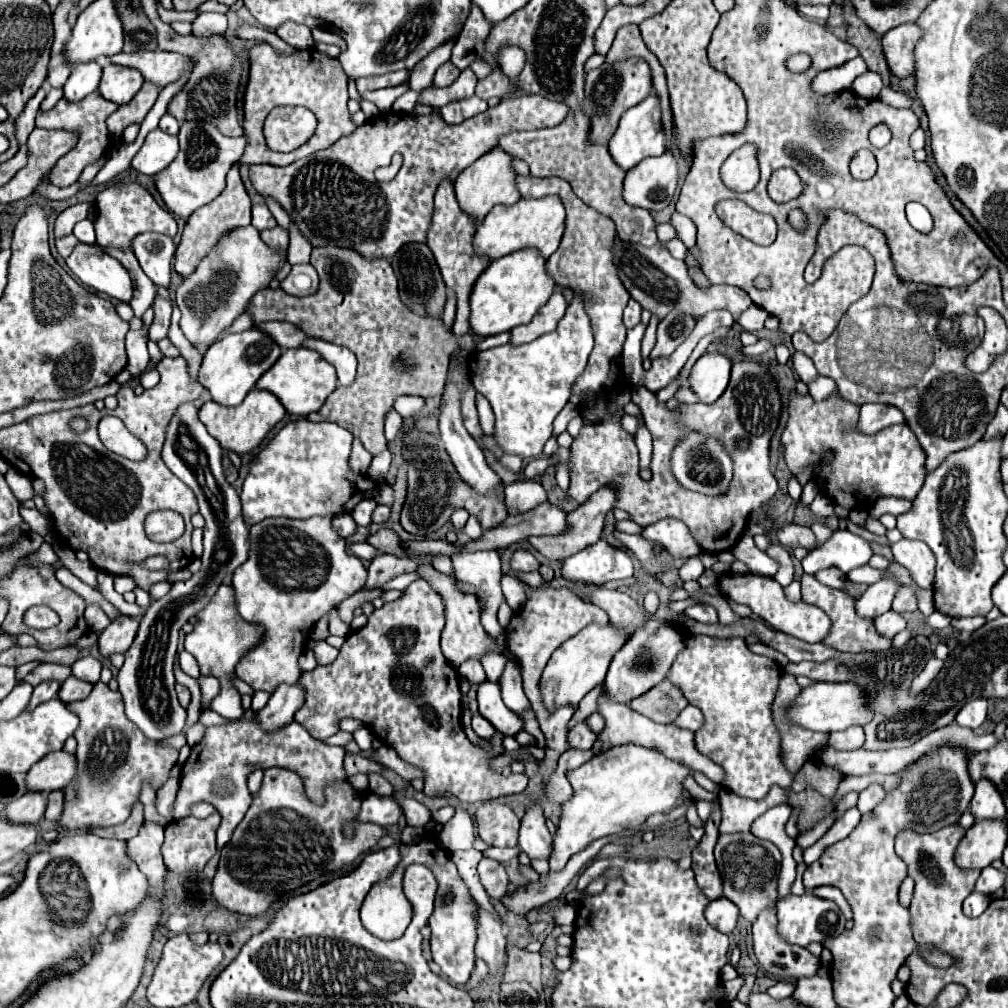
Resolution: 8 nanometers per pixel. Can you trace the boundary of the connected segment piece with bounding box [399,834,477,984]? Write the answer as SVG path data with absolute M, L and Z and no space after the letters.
M429 834L423 836L417 842L401 844L399 852L401 852L399 864L403 864L403 866L425 864L433 872L433 876L439 884L435 910L429 918L433 960L441 968L441 972L449 976L449 980L453 984L465 984L471 976L473 966L475 966L473 948L475 948L475 942L477 942L477 922L475 922L477 920L477 904L475 904L475 900L471 900L473 898L471 892L465 886L465 882L461 880L453 860L447 856L447 852L429 852Z

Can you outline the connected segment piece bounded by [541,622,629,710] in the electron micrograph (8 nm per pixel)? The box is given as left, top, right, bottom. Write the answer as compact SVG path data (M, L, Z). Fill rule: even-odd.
M589 624L579 634L569 638L557 652L553 652L543 678L541 678L541 692L547 708L557 708L561 704L579 704L581 698L593 690L597 684L605 680L609 662L613 660L615 652L627 642L627 632L609 624Z

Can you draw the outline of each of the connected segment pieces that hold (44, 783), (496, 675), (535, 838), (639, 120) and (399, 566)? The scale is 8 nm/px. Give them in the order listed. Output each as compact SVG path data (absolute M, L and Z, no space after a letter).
M65 750L47 754L27 772L27 788L35 792L63 790L77 774L77 758Z
M495 652L495 654L489 654L481 660L483 668L485 668L485 674L487 674L487 680L499 684L501 680L501 672L505 670L505 664L509 662L509 658L503 654L503 652Z
M537 802L527 806L527 812L521 820L519 848L531 860L549 860L549 856L551 856L553 836L549 834L547 826L545 826L545 816Z
M651 92L643 102L629 108L619 122L617 132L609 140L609 152L615 158L615 162L629 170L637 166L647 156L661 156L665 152L665 132L663 132L663 120L661 120L661 102L655 92Z
M379 554L369 564L369 576L367 576L363 590L379 588L381 584L385 584L385 582L389 582L401 574L415 572L421 564L431 564L431 556L421 554L417 558L397 558L393 554Z

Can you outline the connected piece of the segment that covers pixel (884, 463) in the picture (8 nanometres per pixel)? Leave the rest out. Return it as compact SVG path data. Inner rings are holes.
M795 393L788 405L789 422L783 430L781 444L785 448L785 460L793 474L797 474L805 466L815 468L815 480L819 482L819 488L825 496L831 500L835 498L837 504L849 508L849 510L869 510L871 504L879 496L897 496L913 500L923 486L925 472L923 472L923 450L919 448L919 442L915 440L915 434L907 428L907 424L897 424L893 428L885 428L883 432L877 432L875 436L859 436L857 432L843 432L843 428L851 428L859 416L859 406L847 404L845 400L839 400L839 394L835 394L829 400L815 402L811 396L802 396ZM833 450L835 460L825 462L823 452Z

